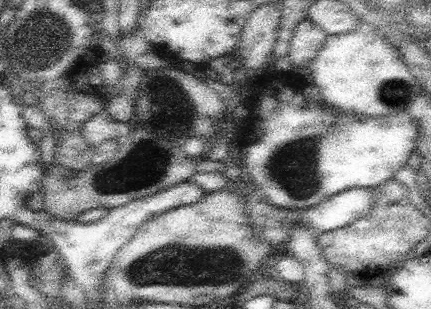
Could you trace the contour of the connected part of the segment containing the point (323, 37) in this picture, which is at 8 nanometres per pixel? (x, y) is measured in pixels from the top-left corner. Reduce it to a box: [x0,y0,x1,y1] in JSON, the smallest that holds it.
[288,19,330,68]

